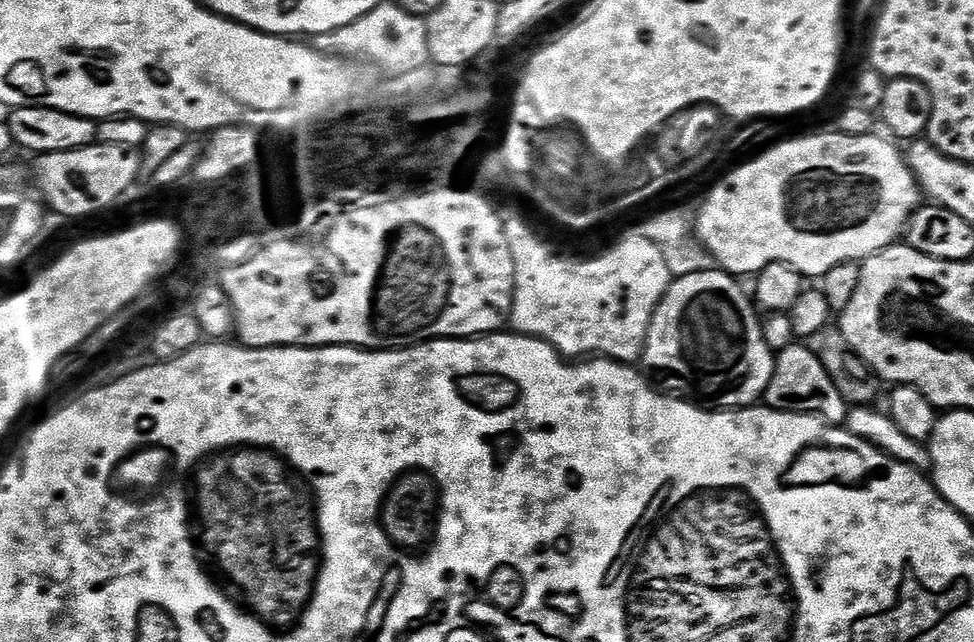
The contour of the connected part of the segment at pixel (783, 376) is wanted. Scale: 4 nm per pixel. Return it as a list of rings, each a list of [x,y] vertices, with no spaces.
[[[794,342],[778,353],[776,369],[770,378],[770,386],[764,391],[763,403],[783,412],[808,412],[811,416],[820,416],[826,422],[839,425],[847,421],[850,407],[834,384],[834,378],[830,378],[826,366],[804,342]]]

